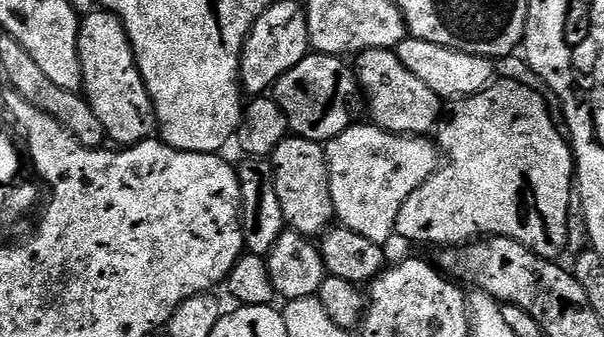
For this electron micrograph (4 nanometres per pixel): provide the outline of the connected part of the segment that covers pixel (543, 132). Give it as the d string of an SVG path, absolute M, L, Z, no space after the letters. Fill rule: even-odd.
M502 79L474 97L464 98L458 104L461 106L435 129L436 144L449 162L446 165L444 162L419 188L411 191L399 211L396 236L417 245L436 247L464 245L478 235L506 237L521 241L540 257L560 258L568 247L568 207L575 197L575 162L570 142L559 125L557 130L544 100L531 87Z

